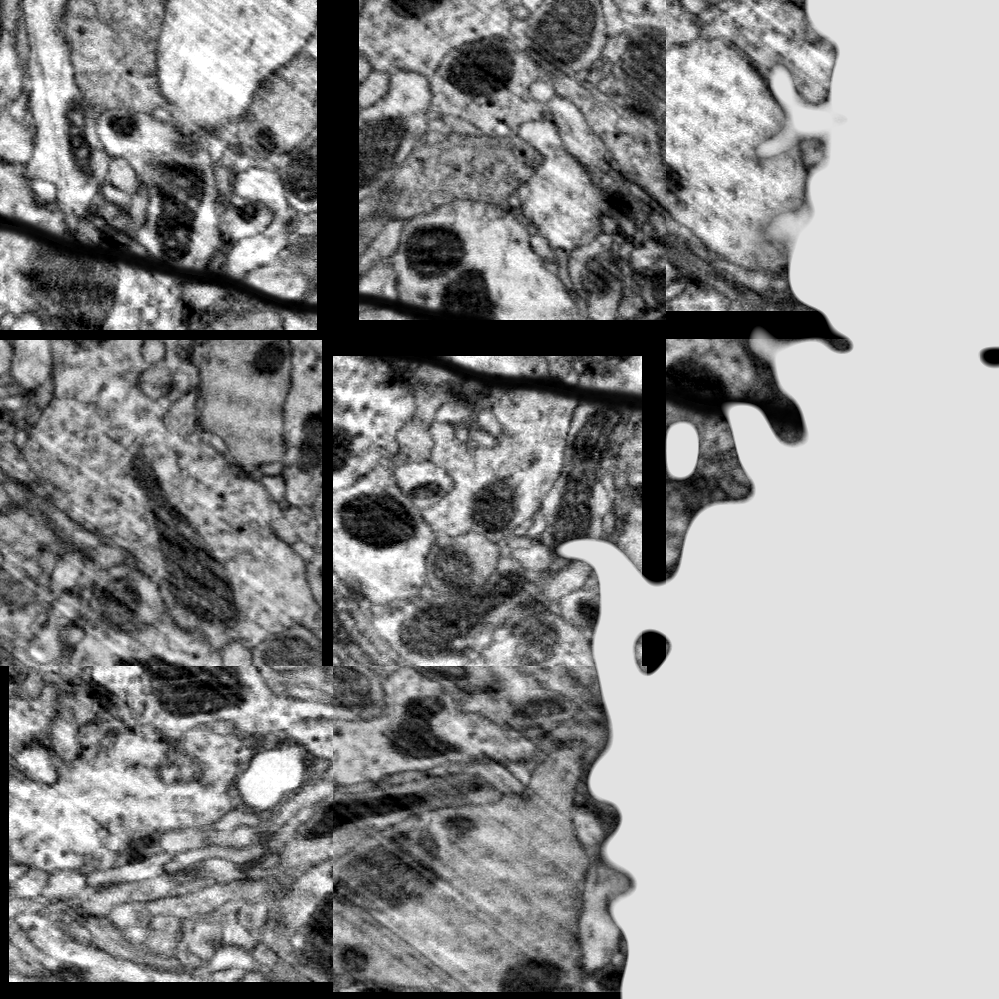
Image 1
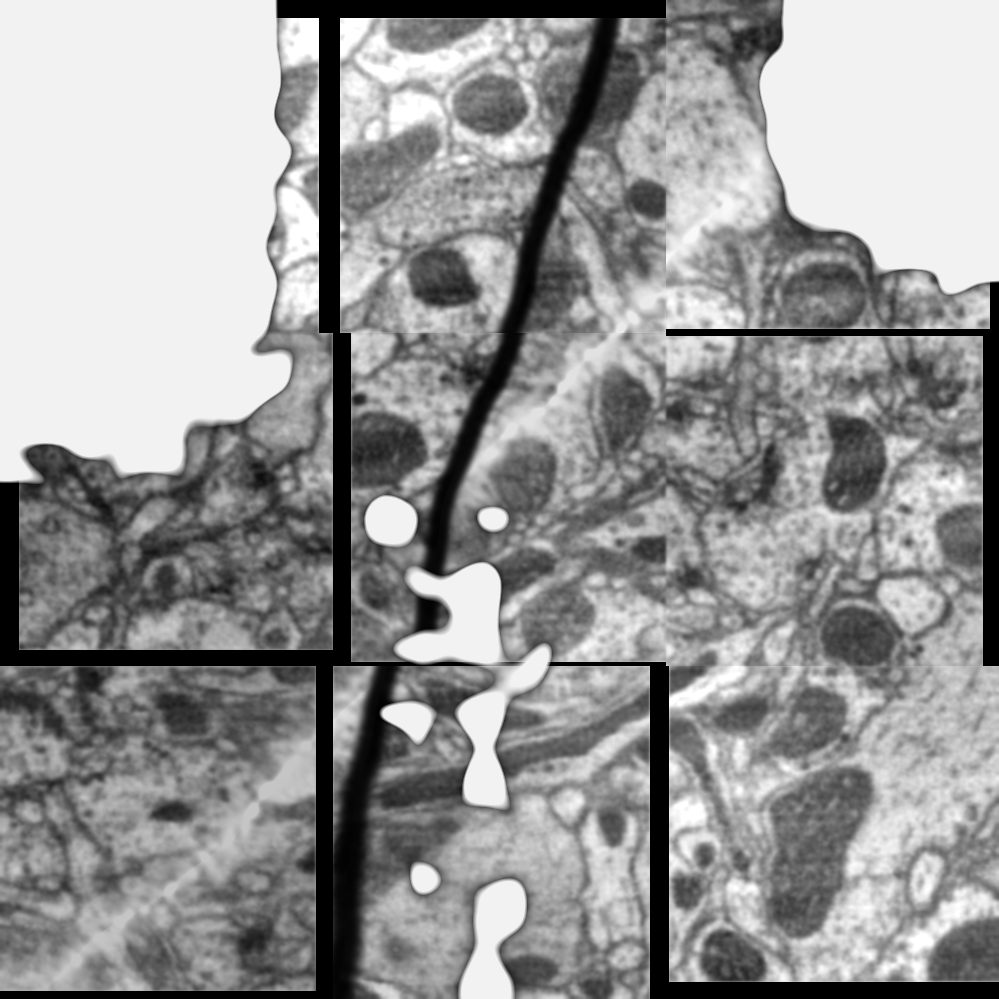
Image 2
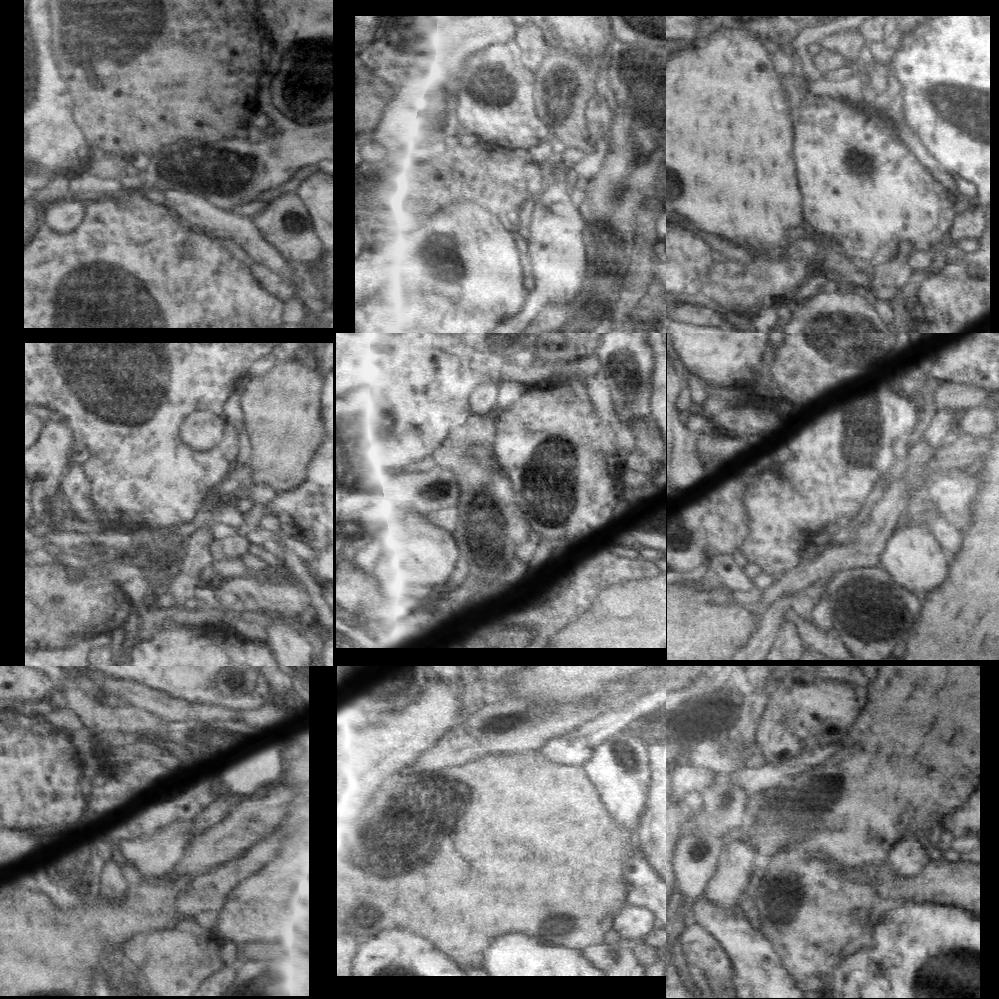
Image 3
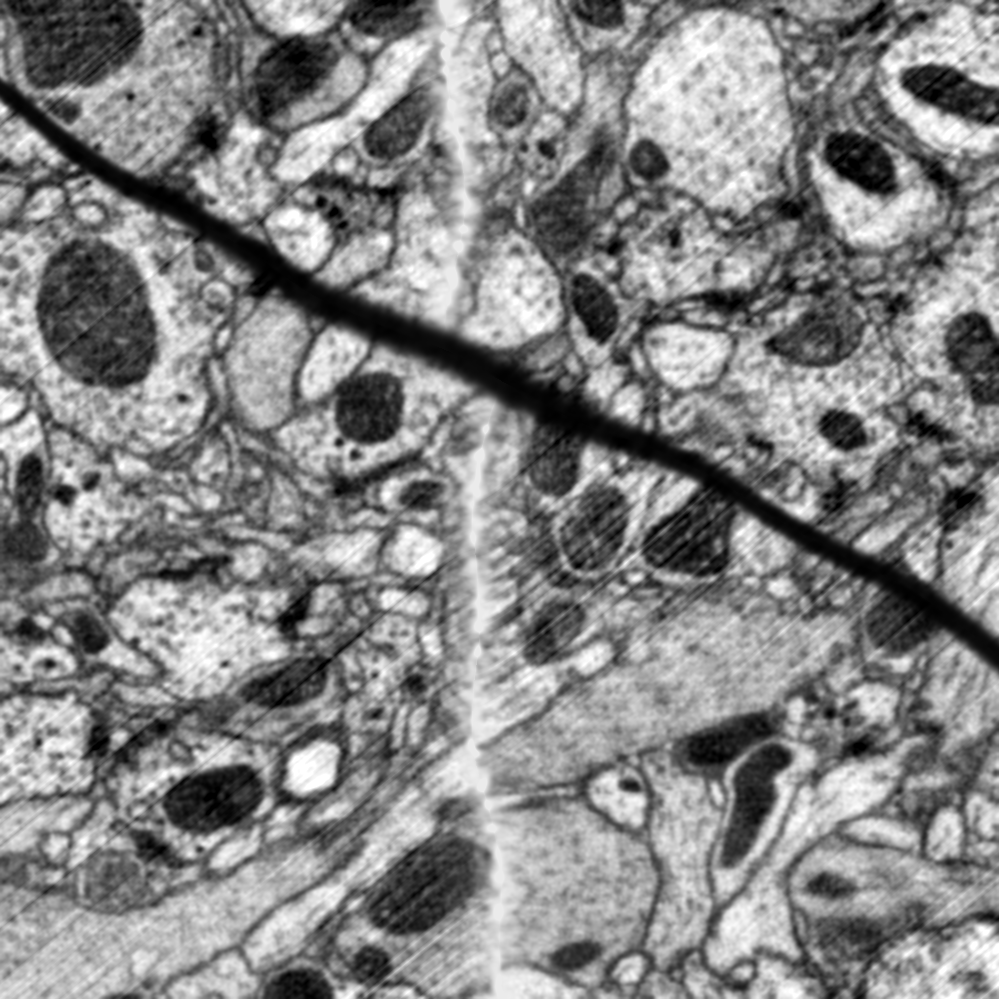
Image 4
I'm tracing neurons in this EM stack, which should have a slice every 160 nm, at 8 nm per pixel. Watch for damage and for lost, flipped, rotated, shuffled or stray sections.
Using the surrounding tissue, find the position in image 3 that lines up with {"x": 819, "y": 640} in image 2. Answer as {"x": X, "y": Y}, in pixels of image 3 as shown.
{"x": 830, "y": 610}

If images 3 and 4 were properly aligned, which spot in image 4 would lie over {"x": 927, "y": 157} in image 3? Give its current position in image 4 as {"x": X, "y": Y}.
{"x": 922, "y": 140}

